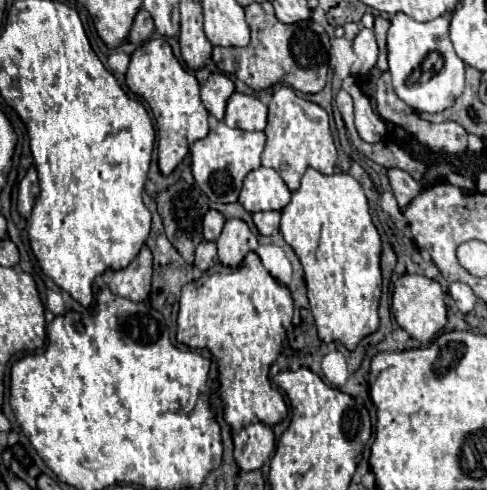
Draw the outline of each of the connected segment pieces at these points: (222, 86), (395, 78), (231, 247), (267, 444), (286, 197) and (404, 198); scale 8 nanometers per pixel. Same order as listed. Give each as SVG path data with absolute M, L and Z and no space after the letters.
M212 72L200 90L200 98L206 110L214 114L218 120L224 118L224 108L232 94L234 94L234 82L222 72Z
M400 12L390 22L392 24L388 30L388 66L390 66L388 72L392 74L392 84L396 94L418 112L442 112L444 108L454 104L454 100L464 90L464 62L456 56L452 48L448 36L448 28L450 28L448 18L438 16L430 22L416 22L414 18Z
M230 218L230 220L226 220L216 244L218 244L220 262L230 264L230 266L238 266L244 260L246 252L256 250L258 240L244 220Z
M254 422L234 432L234 458L242 472L258 470L274 452L274 432L264 422Z
M260 166L244 178L238 200L248 212L282 210L290 202L290 188L274 168Z
M388 168L388 180L402 210L422 190L422 184L414 180L406 170L400 170L400 168Z

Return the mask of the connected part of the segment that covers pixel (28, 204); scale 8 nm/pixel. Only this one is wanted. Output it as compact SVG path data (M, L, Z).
M30 168L24 176L24 180L20 182L18 186L18 212L28 218L32 208L34 208L34 202L40 194L40 184L38 184L38 174L36 174L36 168Z

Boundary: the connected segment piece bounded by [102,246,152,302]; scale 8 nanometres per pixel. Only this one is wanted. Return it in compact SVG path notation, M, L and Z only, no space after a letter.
M144 246L124 270L106 270L102 280L116 296L144 302L150 296L152 284L152 252Z

